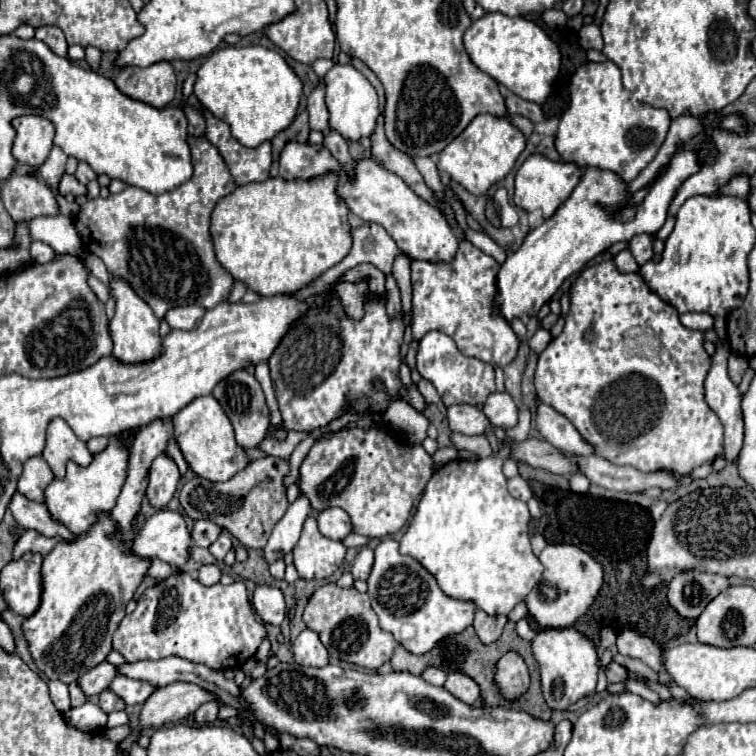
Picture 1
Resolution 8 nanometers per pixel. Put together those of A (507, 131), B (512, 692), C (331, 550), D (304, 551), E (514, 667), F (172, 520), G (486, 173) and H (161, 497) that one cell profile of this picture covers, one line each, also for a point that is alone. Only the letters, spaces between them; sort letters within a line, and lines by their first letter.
A G
B E
C D
F
H

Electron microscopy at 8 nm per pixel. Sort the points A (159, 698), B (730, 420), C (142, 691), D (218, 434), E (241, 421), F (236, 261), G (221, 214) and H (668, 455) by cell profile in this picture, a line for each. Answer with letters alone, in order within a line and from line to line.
A
B
C
D
E
F G
H

